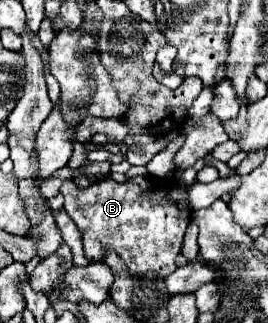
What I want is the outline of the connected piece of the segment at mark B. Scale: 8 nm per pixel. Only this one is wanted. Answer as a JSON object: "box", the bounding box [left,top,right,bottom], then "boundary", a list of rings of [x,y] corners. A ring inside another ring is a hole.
{"box":[60,176,192,278],"boundary":[[[134,176],[122,184],[104,178],[104,182],[94,182],[92,186],[88,186],[88,190],[80,190],[80,186],[76,186],[72,180],[66,180],[60,192],[64,194],[64,210],[82,232],[84,254],[92,254],[92,260],[102,260],[102,254],[108,254],[108,250],[112,250],[126,262],[130,274],[156,272],[164,278],[176,270],[174,258],[180,254],[186,226],[192,220],[192,212],[188,206],[188,186],[184,186],[176,178],[162,180],[156,176]]]}

